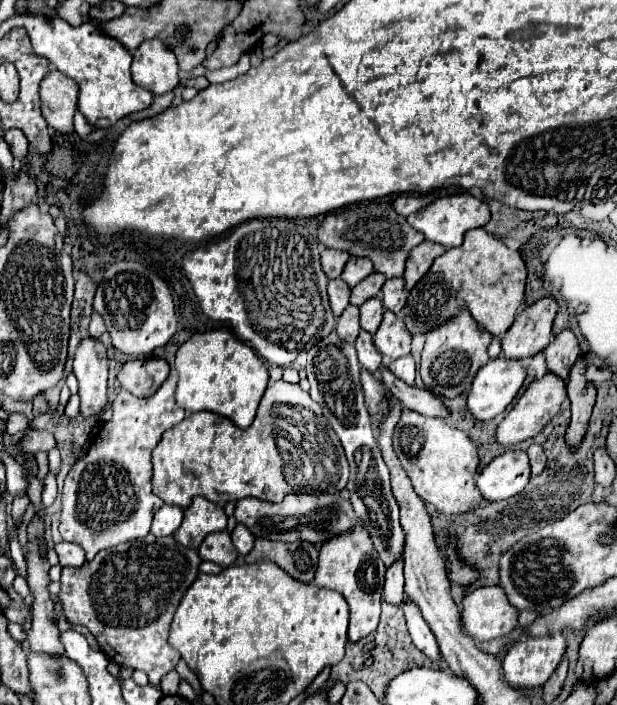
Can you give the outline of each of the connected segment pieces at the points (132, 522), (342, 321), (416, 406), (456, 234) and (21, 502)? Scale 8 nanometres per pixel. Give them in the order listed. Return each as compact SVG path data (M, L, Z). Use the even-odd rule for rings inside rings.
M172 372L168 380L158 388L154 396L148 398L136 398L128 390L120 390L116 398L112 400L112 418L100 426L100 432L94 438L94 444L90 452L80 460L80 464L74 464L68 472L62 488L62 516L60 516L60 534L66 542L74 542L84 548L86 560L92 560L100 550L112 548L116 544L144 538L150 534L152 528L152 516L156 510L162 508L162 500L154 496L150 476L152 476L152 464L150 464L150 452L160 442L164 430L176 426L184 420L186 412L180 408L174 400L178 376Z
M348 306L344 310L344 314L338 318L338 324L336 324L336 332L342 340L354 344L356 342L356 336L360 332L360 322L358 322L358 308L356 306Z
M380 368L380 372L384 376L384 388L388 388L388 392L394 398L398 398L398 402L404 406L404 410L414 410L422 416L448 418L450 410L430 390L422 390L422 388L400 382L392 372L388 372L388 368Z
M468 192L456 194L456 196L444 196L438 198L436 202L432 202L430 206L414 212L412 216L408 216L408 222L412 224L412 228L416 228L418 232L422 232L426 236L426 240L430 242L438 242L444 248L452 248L464 242L464 234L472 228L480 228L486 226L490 220L490 208L486 204L486 200L476 198Z
M26 494L14 497L11 514L14 520L22 519L30 500Z

